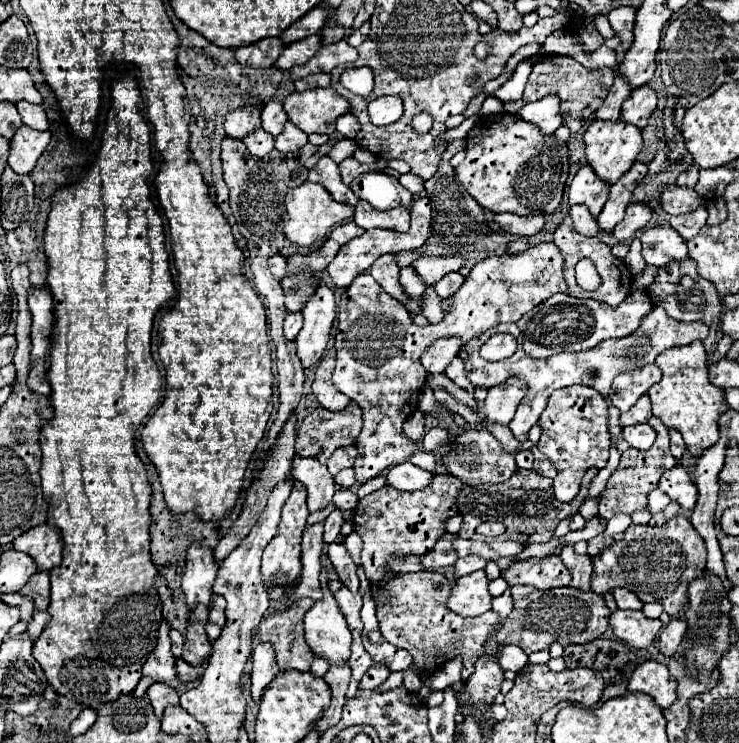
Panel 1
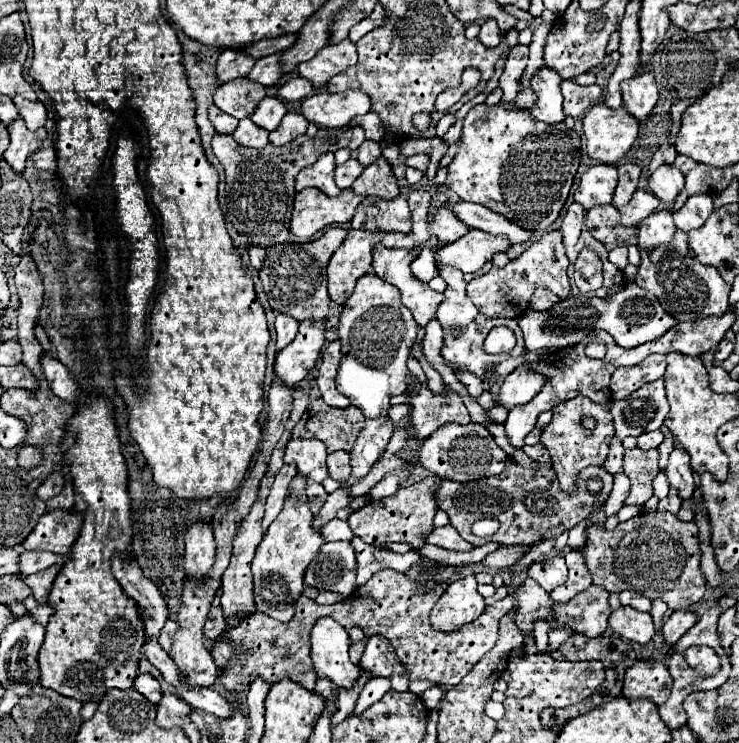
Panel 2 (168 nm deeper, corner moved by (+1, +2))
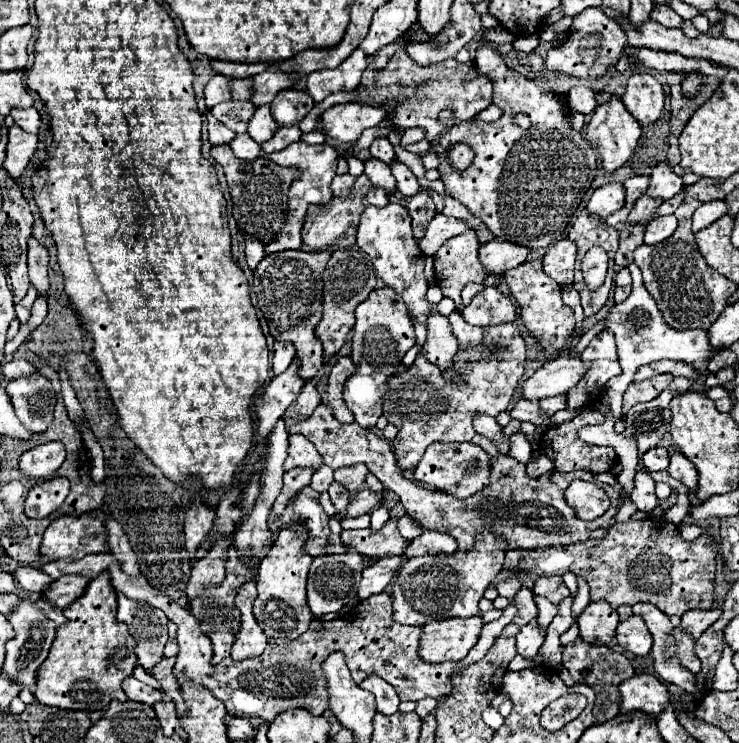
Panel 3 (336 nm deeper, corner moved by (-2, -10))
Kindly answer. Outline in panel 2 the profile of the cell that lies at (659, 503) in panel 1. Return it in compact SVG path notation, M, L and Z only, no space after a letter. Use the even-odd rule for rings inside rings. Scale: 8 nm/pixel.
M659 472L657 478L653 480L653 488L655 488L655 496L657 498L665 498L667 496L667 492L669 492L669 480L667 480L667 476L663 472Z

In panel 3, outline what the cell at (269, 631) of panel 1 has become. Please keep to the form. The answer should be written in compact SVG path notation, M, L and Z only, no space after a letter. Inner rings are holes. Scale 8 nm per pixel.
M110 552L88 554L82 560L48 562L40 570L52 576L52 580L64 574L80 574L80 576L96 578L100 572L108 570L112 586L120 594L132 600L148 602L154 608L160 608L168 616L168 620L178 626L176 640L178 640L180 652L176 656L174 676L182 676L186 680L194 680L210 688L212 694L226 704L226 710L230 716L260 718L266 722L272 722L280 712L290 710L290 708L306 708L310 714L322 716L322 712L328 708L328 694L326 694L326 680L320 672L320 664L334 650L344 652L346 664L350 672L354 672L356 684L360 684L368 674L376 672L380 678L384 678L388 684L394 686L400 700L418 702L428 696L436 700L446 698L448 692L452 692L452 672L456 672L456 668L466 668L468 664L476 664L478 660L482 660L486 652L492 648L496 636L500 636L504 626L512 622L512 618L516 616L516 606L512 604L512 596L522 587L520 578L506 578L496 584L499 595L510 600L510 606L504 610L504 614L498 620L484 624L482 636L476 642L476 646L468 652L466 658L458 662L428 664L426 660L420 660L418 646L420 646L422 628L398 624L396 620L392 620L392 596L388 592L380 592L360 601L348 615L330 620L330 622L322 622L314 618L310 628L296 640L268 640L266 650L256 658L232 660L228 656L220 664L212 664L212 644L208 636L200 632L196 618L186 608L180 608L174 600L160 594L156 588L152 588L144 576L138 576L138 578L126 576Z

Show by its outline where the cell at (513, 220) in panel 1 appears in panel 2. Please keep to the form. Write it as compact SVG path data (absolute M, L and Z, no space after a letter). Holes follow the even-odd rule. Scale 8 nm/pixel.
M455 202L453 204L453 214L465 222L471 228L479 228L483 232L489 234L503 234L507 236L513 244L517 242L527 242L531 232L525 232L523 228L517 228L515 224L511 224L509 220L501 218L499 214L491 212L489 208L481 206L481 204L473 204L473 202Z

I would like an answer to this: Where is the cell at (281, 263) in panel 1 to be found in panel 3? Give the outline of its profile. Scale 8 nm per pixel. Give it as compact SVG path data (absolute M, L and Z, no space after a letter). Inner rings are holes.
M248 240L246 242L246 262L248 262L248 268L254 270L256 264L264 258L264 244L260 244L258 240Z

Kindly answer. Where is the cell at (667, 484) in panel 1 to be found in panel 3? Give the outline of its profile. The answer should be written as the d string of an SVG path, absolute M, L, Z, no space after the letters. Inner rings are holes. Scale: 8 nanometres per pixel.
M674 452L674 454L672 454L668 472L670 472L672 478L680 480L688 490L696 490L696 486L698 486L698 472L696 472L696 468L692 466L692 462L686 460L680 452Z

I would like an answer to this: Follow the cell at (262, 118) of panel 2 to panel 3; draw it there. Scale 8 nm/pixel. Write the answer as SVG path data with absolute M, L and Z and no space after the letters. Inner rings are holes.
M260 106L256 110L256 114L250 118L248 122L248 134L258 142L264 144L272 138L272 134L276 132L276 128L280 128L280 124L276 124L276 120L270 114L270 106Z

